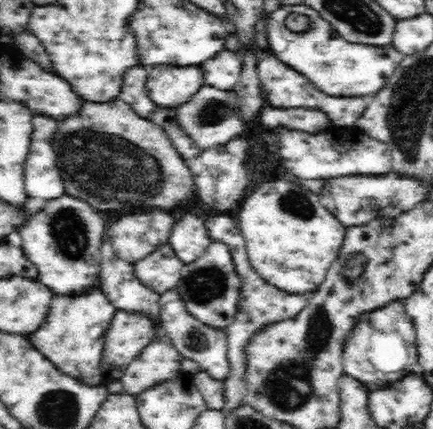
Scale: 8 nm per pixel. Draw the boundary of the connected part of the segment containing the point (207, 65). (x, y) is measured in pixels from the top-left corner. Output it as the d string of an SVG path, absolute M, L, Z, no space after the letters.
M222 50L214 58L200 65L203 71L205 85L220 88L220 90L230 90L234 88L242 75L243 58L238 52L232 50Z

